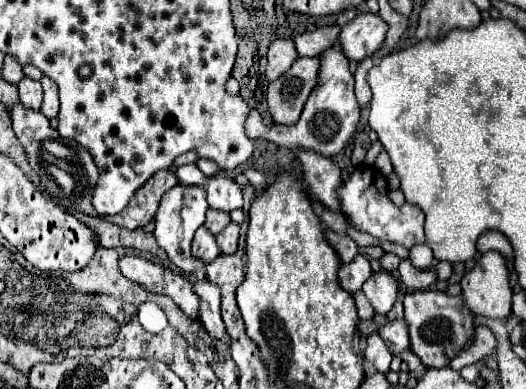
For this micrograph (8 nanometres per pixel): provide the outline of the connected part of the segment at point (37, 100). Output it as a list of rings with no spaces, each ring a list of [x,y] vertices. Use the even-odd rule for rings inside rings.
[[[24,76],[18,82],[18,94],[20,94],[20,102],[26,108],[34,108],[34,110],[40,108],[40,104],[42,104],[42,84],[38,80]]]

